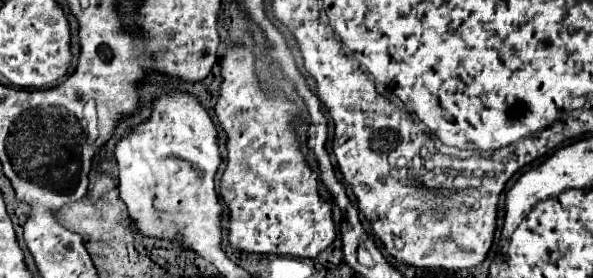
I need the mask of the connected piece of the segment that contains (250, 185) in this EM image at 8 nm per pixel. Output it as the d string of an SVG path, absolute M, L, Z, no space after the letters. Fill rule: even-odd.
M250 36L244 38L244 48L234 46L226 52L222 60L222 86L220 98L216 102L216 116L220 126L228 134L228 164L220 178L220 196L230 208L228 222L228 240L236 250L256 252L256 254L286 254L296 258L316 258L320 250L328 248L334 238L332 208L320 198L318 176L306 166L304 156L298 150L296 134L290 128L290 120L298 114L292 102L286 102L282 96L270 98L260 90L256 78L256 52L252 50Z

